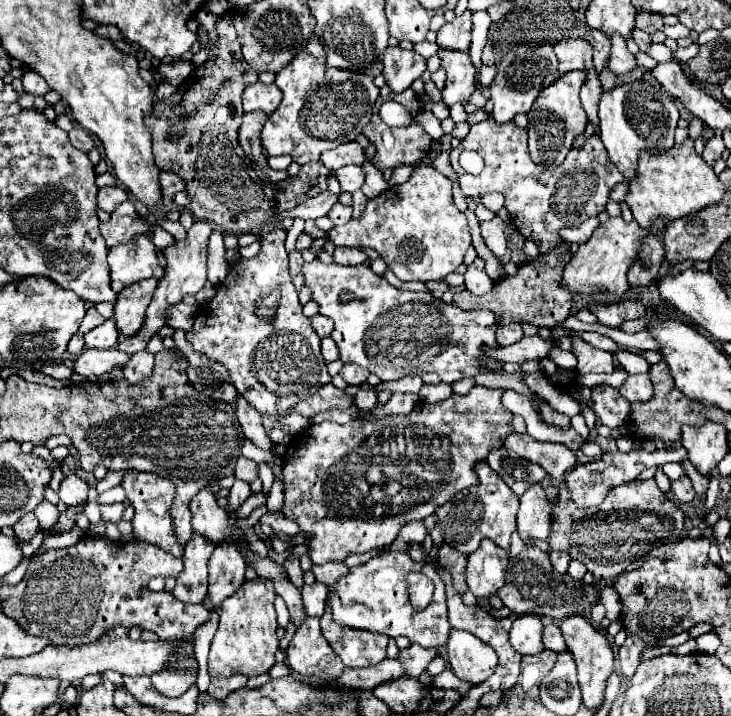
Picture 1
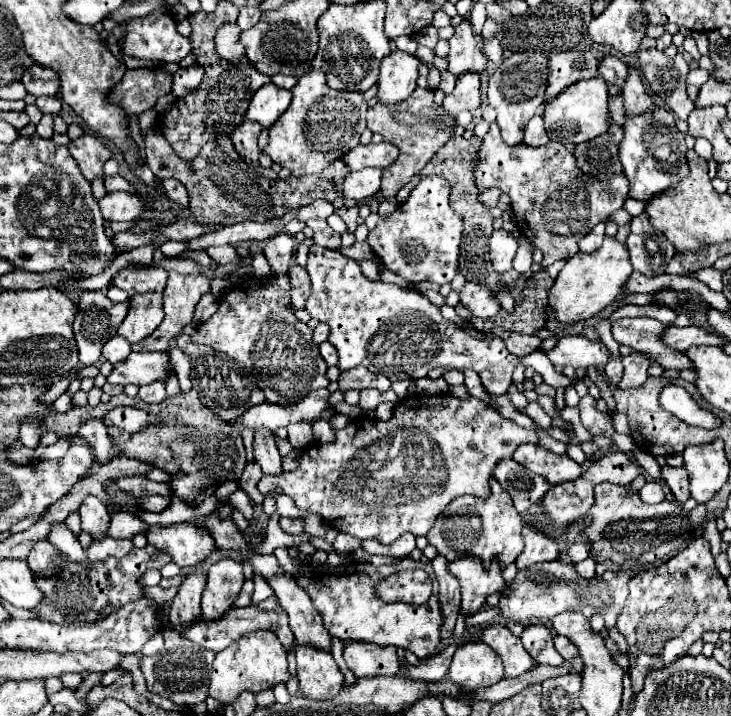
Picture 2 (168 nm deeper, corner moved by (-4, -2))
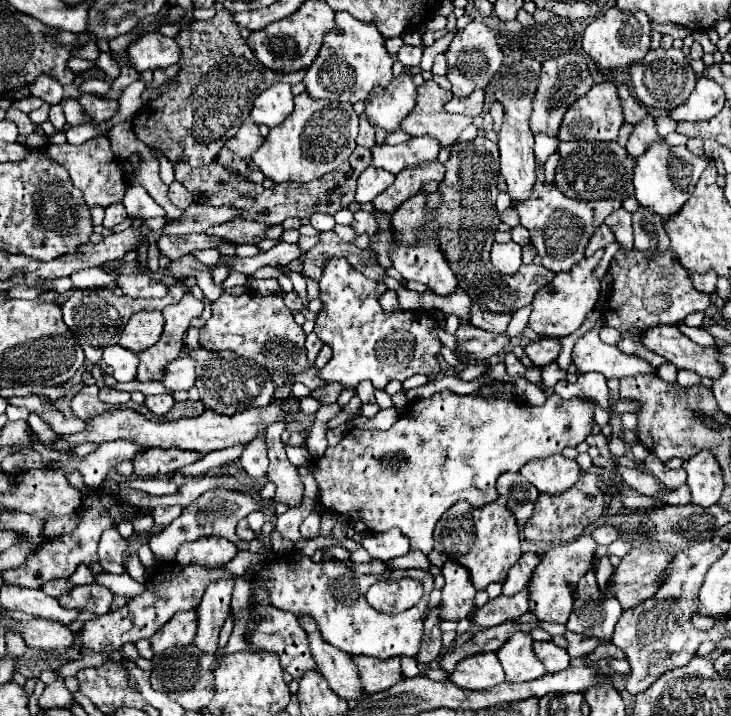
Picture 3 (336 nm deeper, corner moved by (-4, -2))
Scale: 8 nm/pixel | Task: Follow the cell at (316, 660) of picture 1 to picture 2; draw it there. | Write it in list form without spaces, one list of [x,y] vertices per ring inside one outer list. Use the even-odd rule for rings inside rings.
[[[296,647],[300,693],[310,699],[332,699],[342,689],[342,669],[330,651],[316,651],[316,647]]]

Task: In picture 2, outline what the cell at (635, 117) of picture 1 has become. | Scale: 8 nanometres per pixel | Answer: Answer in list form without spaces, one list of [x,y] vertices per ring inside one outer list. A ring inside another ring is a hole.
[[[656,103],[652,111],[626,117],[622,129],[624,139],[620,141],[618,155],[630,181],[630,197],[648,201],[650,197],[662,193],[688,175],[684,135],[676,129],[676,117],[672,111],[668,111],[668,107],[664,107],[664,103]]]

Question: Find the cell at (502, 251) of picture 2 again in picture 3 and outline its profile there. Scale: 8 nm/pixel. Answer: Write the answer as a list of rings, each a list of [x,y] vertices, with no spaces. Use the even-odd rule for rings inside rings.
[[[514,241],[510,243],[494,243],[492,245],[492,265],[500,271],[500,273],[506,273],[506,275],[514,275],[520,265],[522,265],[522,259],[520,259],[520,245],[516,245]]]

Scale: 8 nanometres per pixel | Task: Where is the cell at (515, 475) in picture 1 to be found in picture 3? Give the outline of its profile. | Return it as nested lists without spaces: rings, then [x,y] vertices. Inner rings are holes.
[[[504,473],[498,477],[496,489],[506,497],[506,507],[516,517],[518,525],[524,525],[532,517],[532,509],[538,497],[538,489],[532,487],[520,473]]]

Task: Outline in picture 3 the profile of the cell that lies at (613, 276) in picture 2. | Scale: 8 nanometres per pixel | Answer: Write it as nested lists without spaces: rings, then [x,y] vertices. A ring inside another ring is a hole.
[[[596,251],[592,257],[586,257],[580,263],[576,263],[576,267],[572,267],[570,271],[556,273],[552,283],[548,283],[546,287],[540,287],[540,291],[532,299],[532,313],[530,313],[530,321],[528,321],[528,327],[536,335],[560,339],[560,337],[574,333],[582,325],[584,317],[594,307],[594,303],[598,301],[598,295],[600,295],[600,283],[594,279],[592,271],[600,263],[602,253],[604,251]]]

